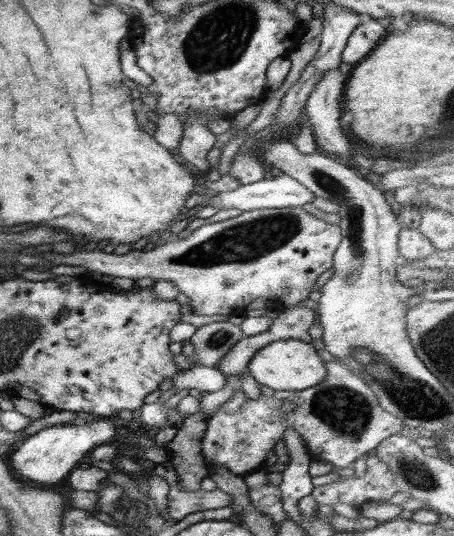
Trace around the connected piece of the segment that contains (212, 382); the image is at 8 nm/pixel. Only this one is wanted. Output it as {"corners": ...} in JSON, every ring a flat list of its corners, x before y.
{"corners":[[203,364,195,365,194,367,185,366,180,370,174,379,174,385,178,389,189,388,198,389,204,392,222,391,227,385,227,377,223,375,215,366,209,367]]}

